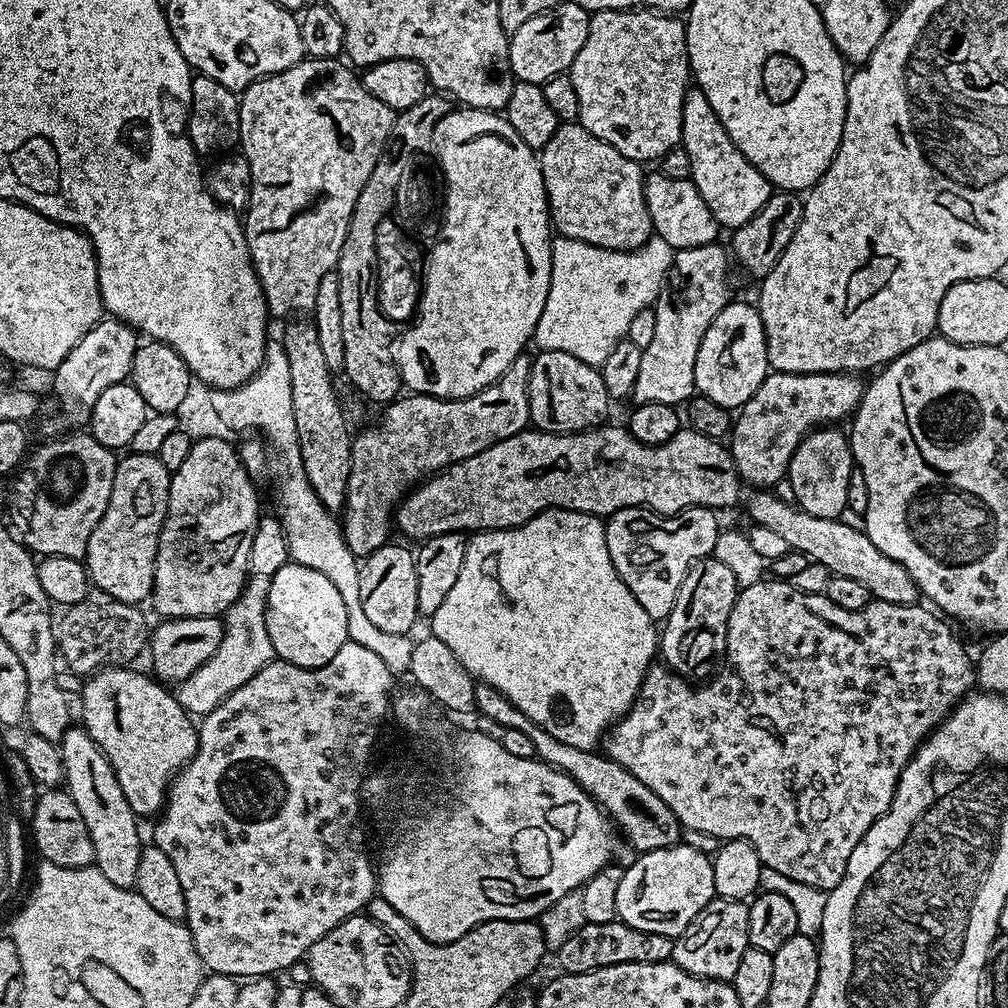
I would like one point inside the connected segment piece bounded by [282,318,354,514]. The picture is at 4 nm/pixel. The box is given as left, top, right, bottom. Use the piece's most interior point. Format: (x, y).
(326, 446)

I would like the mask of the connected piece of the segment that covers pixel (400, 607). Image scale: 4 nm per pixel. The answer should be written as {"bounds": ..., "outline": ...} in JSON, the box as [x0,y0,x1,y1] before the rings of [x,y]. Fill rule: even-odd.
{"bounds":[358,542,420,635],"outline":[[[389,542],[363,557],[358,578],[358,598],[371,624],[389,634],[409,635],[420,616],[418,610],[418,570],[413,549]]]}

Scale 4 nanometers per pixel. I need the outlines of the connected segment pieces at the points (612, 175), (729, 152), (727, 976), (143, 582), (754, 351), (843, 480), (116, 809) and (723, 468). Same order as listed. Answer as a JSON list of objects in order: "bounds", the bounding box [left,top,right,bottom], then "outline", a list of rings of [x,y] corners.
[{"bounds":[538,122,654,252],"outline":[[[578,122],[561,123],[554,138],[550,138],[550,142],[546,142],[546,146],[539,149],[538,159],[544,189],[548,195],[550,223],[559,235],[615,252],[630,252],[652,239],[654,233],[644,193],[646,172],[640,169],[643,168],[641,161],[626,158],[626,154],[610,146],[610,142],[594,138],[594,134],[590,134],[590,130],[586,130]]]},{"bounds":[680,86,773,229],"outline":[[[695,86],[689,87],[684,95],[682,106],[682,134],[680,144],[690,154],[690,170],[692,171],[692,185],[702,194],[706,206],[710,206],[710,214],[725,229],[741,228],[773,194],[773,185],[759,172],[734,146],[730,134],[726,134],[726,126],[714,114],[714,106],[710,106],[710,98],[702,94],[702,90]]]},{"bounds":[671,898,750,982],"outline":[[[714,898],[682,930],[682,934],[672,941],[671,963],[676,964],[686,974],[703,980],[730,982],[738,971],[738,962],[749,948],[748,931],[750,918],[748,904],[742,900],[721,900]]]},{"bounds":[86,454,170,606],"outline":[[[128,454],[125,460],[123,457],[117,463],[116,477],[110,490],[108,509],[102,514],[98,526],[94,526],[94,534],[90,534],[86,553],[86,571],[91,583],[99,591],[118,598],[118,602],[140,606],[143,605],[143,600],[147,601],[151,597],[160,531],[164,525],[164,519],[168,516],[169,479],[170,473],[166,470],[166,466],[162,466],[162,462],[156,455]]]},{"bounds":[694,302,770,410],"outline":[[[729,302],[716,315],[714,322],[710,322],[702,346],[698,346],[698,362],[694,362],[696,392],[729,410],[743,408],[770,371],[760,309],[736,303]]]},{"bounds":[786,426,854,519],"outline":[[[821,426],[808,433],[803,442],[794,450],[792,461],[788,467],[786,482],[792,487],[795,503],[804,512],[810,513],[814,518],[837,519],[844,508],[848,507],[846,486],[850,486],[850,474],[854,470],[852,459],[852,446],[847,435],[839,432],[836,426]]]},{"bounds":[58,726,142,889],"outline":[[[83,726],[69,728],[58,747],[64,759],[66,791],[74,806],[78,806],[86,830],[90,830],[90,842],[94,842],[94,867],[106,874],[114,886],[135,889],[142,847],[140,828],[136,825],[138,818],[130,802],[126,802],[126,794],[122,794],[122,786],[118,786],[110,762]]]},{"bounds":[394,426,742,542],"outline":[[[601,426],[598,428],[589,428],[586,432],[542,432],[539,430],[525,430],[506,438],[497,444],[491,444],[484,452],[474,454],[462,462],[452,464],[449,468],[443,468],[435,476],[429,476],[423,482],[415,485],[409,491],[408,495],[400,501],[395,513],[394,524],[397,529],[400,528],[408,536],[413,536],[416,542],[428,540],[431,536],[446,534],[447,532],[462,532],[465,534],[475,534],[494,528],[516,528],[524,524],[530,518],[534,518],[540,512],[548,508],[569,508],[575,512],[585,512],[591,516],[607,518],[613,516],[618,510],[623,508],[650,508],[653,512],[681,512],[683,508],[710,508],[721,510],[720,508],[732,508],[740,500],[740,488],[742,481],[736,473],[736,467],[732,461],[732,453],[721,441],[711,440],[702,434],[691,430],[681,430],[674,434],[665,444],[643,444],[634,438],[627,427],[608,428]]]}]

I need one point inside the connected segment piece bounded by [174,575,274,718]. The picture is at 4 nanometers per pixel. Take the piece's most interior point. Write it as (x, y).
(245, 648)

